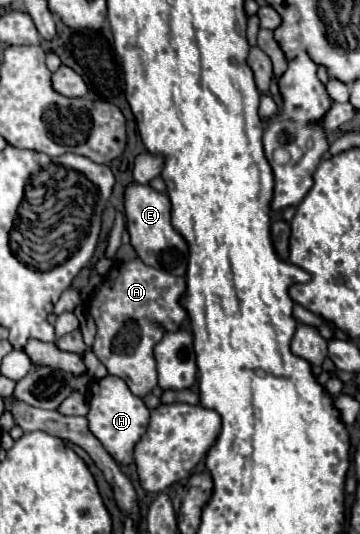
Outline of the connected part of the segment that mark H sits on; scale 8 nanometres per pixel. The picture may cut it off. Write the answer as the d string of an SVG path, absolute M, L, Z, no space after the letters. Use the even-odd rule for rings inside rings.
M107 376L103 380L95 380L89 390L89 414L87 414L91 432L103 442L107 452L119 462L129 464L133 460L133 446L145 434L145 426L149 422L149 410L140 397L131 394L127 384L121 378Z

